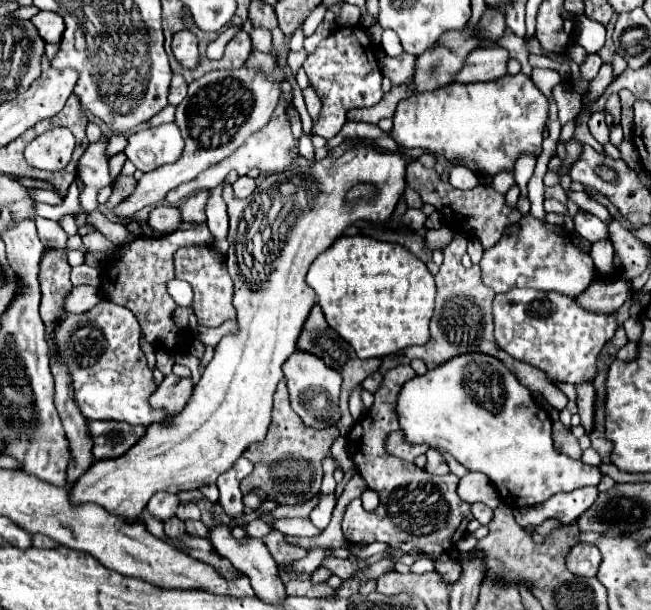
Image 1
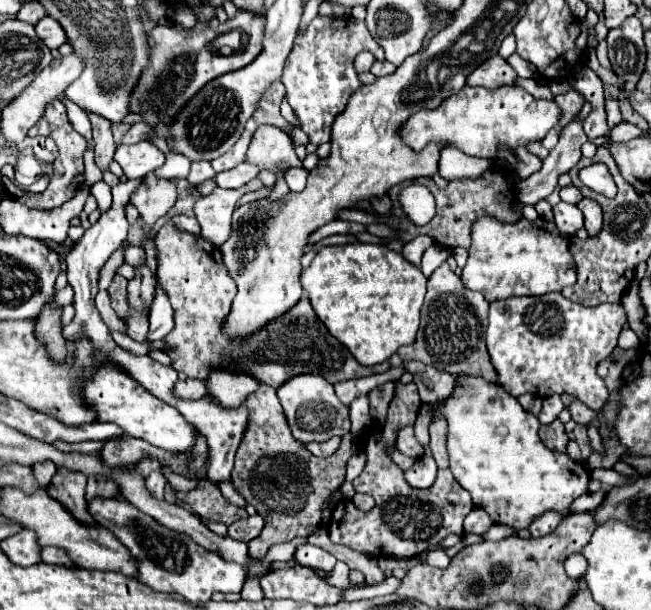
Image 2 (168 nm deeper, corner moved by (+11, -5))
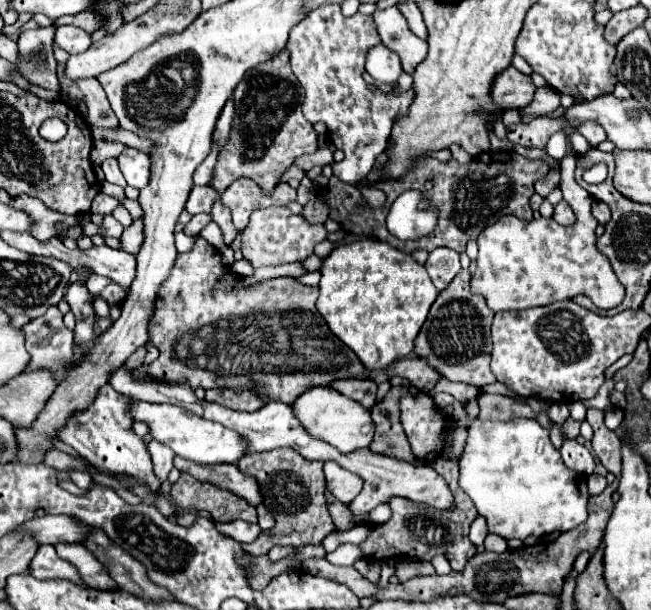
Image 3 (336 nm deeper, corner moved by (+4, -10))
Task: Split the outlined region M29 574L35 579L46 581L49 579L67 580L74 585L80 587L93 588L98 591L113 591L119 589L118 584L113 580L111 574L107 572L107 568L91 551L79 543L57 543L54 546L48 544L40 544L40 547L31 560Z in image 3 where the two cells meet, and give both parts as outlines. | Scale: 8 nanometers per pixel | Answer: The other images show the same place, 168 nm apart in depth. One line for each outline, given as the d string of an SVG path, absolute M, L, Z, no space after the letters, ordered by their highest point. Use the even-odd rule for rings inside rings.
M61 542L54 545L57 556L77 568L79 575L83 578L88 588L98 591L113 591L119 589L107 568L91 551L79 543Z
M40 544L35 557L31 560L29 574L40 581L61 579L88 588L77 568L57 556L54 546L48 544Z

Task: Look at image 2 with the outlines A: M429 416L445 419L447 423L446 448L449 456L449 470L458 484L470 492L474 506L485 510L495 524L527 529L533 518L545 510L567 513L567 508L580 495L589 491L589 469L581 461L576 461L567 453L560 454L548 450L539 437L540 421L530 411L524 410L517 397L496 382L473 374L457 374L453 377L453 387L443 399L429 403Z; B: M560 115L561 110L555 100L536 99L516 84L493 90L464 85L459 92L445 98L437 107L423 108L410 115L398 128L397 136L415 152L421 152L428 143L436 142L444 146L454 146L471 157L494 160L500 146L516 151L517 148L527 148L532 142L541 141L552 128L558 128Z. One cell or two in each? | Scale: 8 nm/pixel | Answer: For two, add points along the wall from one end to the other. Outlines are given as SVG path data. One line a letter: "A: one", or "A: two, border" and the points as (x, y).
A: one
B: one

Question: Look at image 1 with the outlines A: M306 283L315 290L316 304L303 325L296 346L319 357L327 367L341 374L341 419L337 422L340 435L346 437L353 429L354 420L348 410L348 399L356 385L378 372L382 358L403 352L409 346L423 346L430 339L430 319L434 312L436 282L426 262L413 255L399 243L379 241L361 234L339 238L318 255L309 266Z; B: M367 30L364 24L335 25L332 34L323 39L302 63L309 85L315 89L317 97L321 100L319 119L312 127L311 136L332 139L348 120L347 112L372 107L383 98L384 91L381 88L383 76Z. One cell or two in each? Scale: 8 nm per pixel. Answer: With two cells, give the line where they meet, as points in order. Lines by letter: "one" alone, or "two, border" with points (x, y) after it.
A: two, border (317, 302), (326, 322), (361, 358), (381, 358)
B: one

